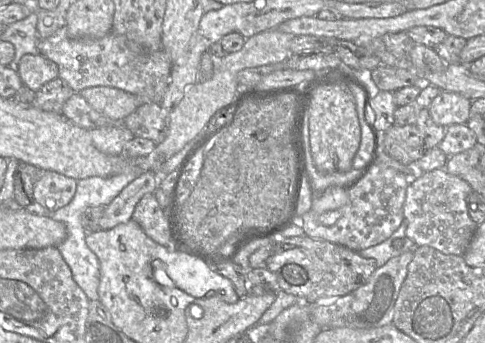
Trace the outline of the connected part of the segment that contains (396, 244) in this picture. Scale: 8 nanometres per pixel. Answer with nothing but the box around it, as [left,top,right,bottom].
[358,219,417,269]

